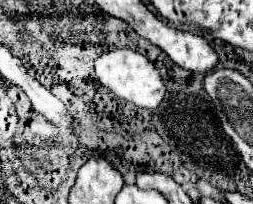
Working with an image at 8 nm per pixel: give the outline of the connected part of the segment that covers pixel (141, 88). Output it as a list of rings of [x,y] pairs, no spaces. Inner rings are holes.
[[[130,49],[106,51],[106,53],[102,53],[102,55],[96,57],[94,65],[96,65],[96,79],[104,87],[108,87],[112,93],[116,93],[120,99],[126,99],[126,101],[130,101],[130,103],[134,103],[138,107],[150,109],[150,111],[154,111],[162,103],[166,87],[164,87],[164,83],[160,79],[160,73],[138,51],[130,51]]]

